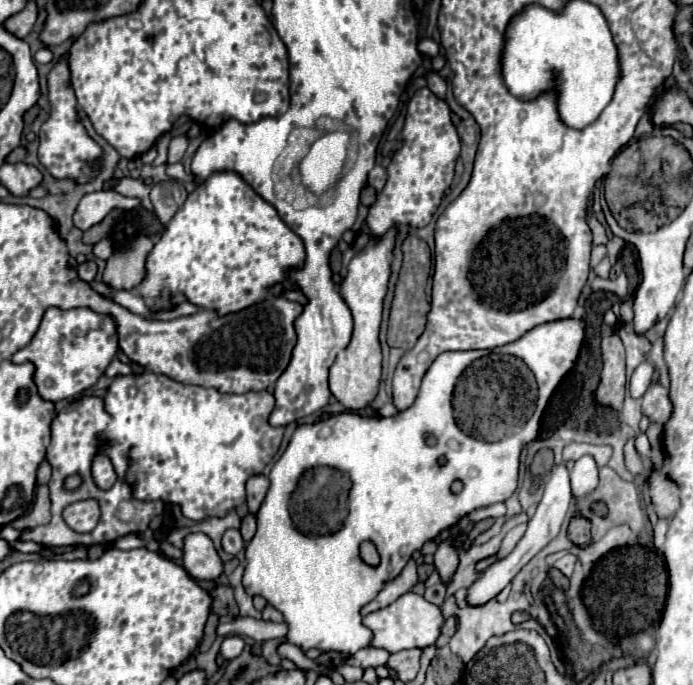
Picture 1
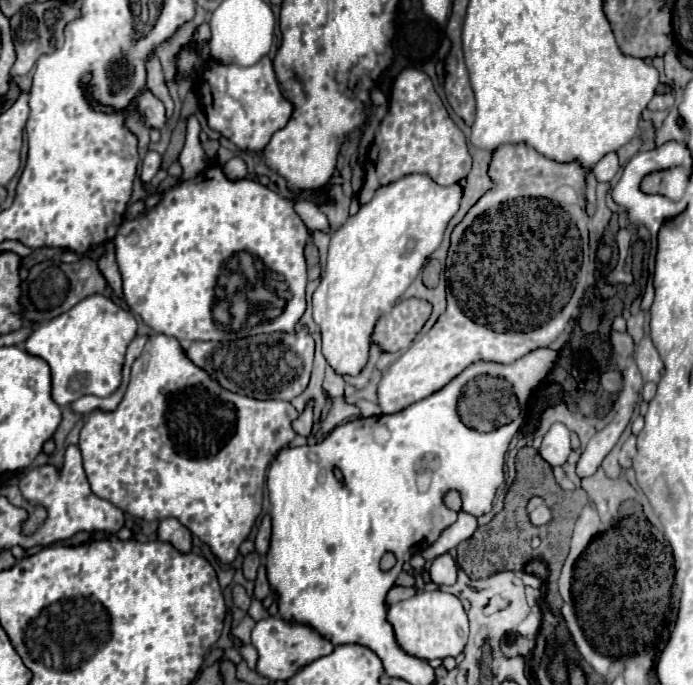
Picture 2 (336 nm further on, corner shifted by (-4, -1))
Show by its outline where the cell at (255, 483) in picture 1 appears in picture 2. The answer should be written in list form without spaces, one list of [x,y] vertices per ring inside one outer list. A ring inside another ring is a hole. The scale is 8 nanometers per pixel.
[[[264,515],[260,527],[258,527],[258,533],[256,533],[256,551],[264,557],[266,551],[268,551],[268,543],[270,543],[270,515]]]

